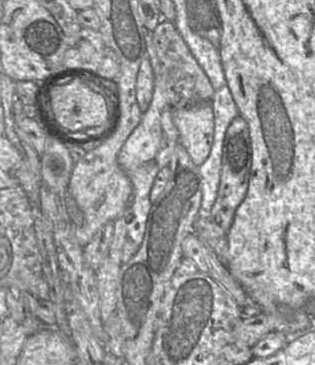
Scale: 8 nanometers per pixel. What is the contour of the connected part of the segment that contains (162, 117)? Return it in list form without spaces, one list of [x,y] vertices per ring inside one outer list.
[[[156,53],[147,56],[140,67],[136,84],[137,104],[143,111],[137,127],[129,135],[118,153],[118,163],[129,177],[133,192],[129,199],[128,211],[132,218],[127,224],[127,239],[141,244],[145,231],[147,213],[151,204],[150,191],[161,169],[172,158],[173,150],[179,139],[177,128],[172,118],[172,108],[162,94],[162,77]]]

